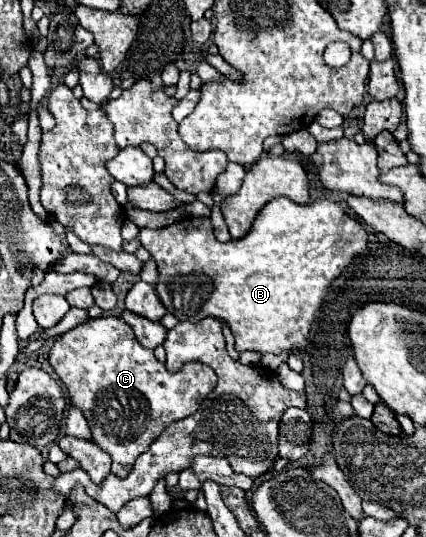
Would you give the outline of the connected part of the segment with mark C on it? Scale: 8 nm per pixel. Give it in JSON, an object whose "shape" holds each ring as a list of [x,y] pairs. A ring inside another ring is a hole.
{"shape":[[[100,316],[100,318],[90,318],[76,328],[64,332],[62,336],[56,338],[48,362],[58,374],[58,378],[66,384],[70,392],[70,402],[82,410],[86,416],[90,430],[92,430],[92,440],[112,458],[112,472],[118,474],[118,478],[126,478],[130,474],[136,458],[144,454],[150,444],[170,426],[170,422],[182,420],[190,414],[194,414],[202,400],[214,390],[216,386],[216,374],[210,370],[210,366],[200,364],[200,362],[186,362],[182,370],[178,372],[168,372],[162,362],[156,360],[154,352],[140,346],[140,342],[134,338],[132,328],[116,316]]]}

